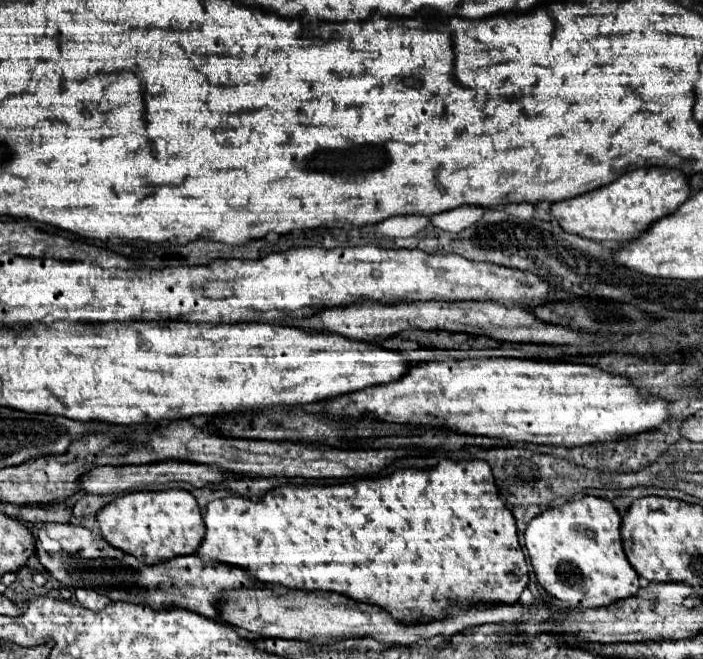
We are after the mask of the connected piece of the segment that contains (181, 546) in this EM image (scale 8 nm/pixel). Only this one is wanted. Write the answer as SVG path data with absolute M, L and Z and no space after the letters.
M135 491L117 497L97 513L101 535L117 549L135 555L141 563L153 565L177 555L193 555L205 535L199 505L189 491Z

